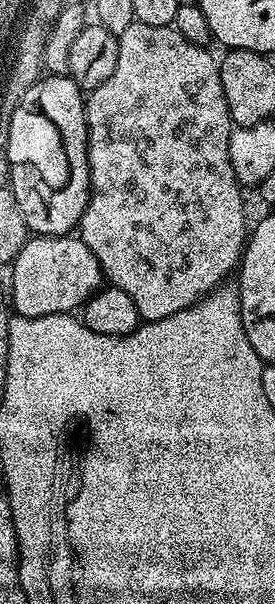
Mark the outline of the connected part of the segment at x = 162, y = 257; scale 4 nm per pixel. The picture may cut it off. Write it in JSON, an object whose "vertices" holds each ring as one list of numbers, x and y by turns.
{"vertices":[[135,22,132,26,128,26,128,30,124,30,124,34,118,37,118,53,116,54,116,70,112,70,112,78,108,78,108,82,104,82,100,86,96,86,85,97,86,102,86,129,88,130,88,142,86,149,88,150,88,166,90,167,90,197,86,203,86,209,82,215,82,223,80,225,80,238,88,246,88,250,92,250,92,254,96,254,96,262,102,268,102,275,113,287,124,290,124,294,128,294,128,298,132,298,132,302,136,302,136,310,139,317,143,321,159,320,160,318,168,318,172,314,176,314,180,310,190,308,197,300,205,300,215,288,223,283,222,280,226,275,233,273,239,267,242,259,242,253,248,239,248,224,246,228,246,204,242,201,243,189,238,183,236,174,232,170,232,162,228,158,228,138,232,121,228,114,228,102,224,98,224,86,220,86,220,70,218,69,219,61,214,60,214,56,209,52,209,47,193,44,188,38,184,38,184,34,180,34,177,28,171,26,144,26]]}

